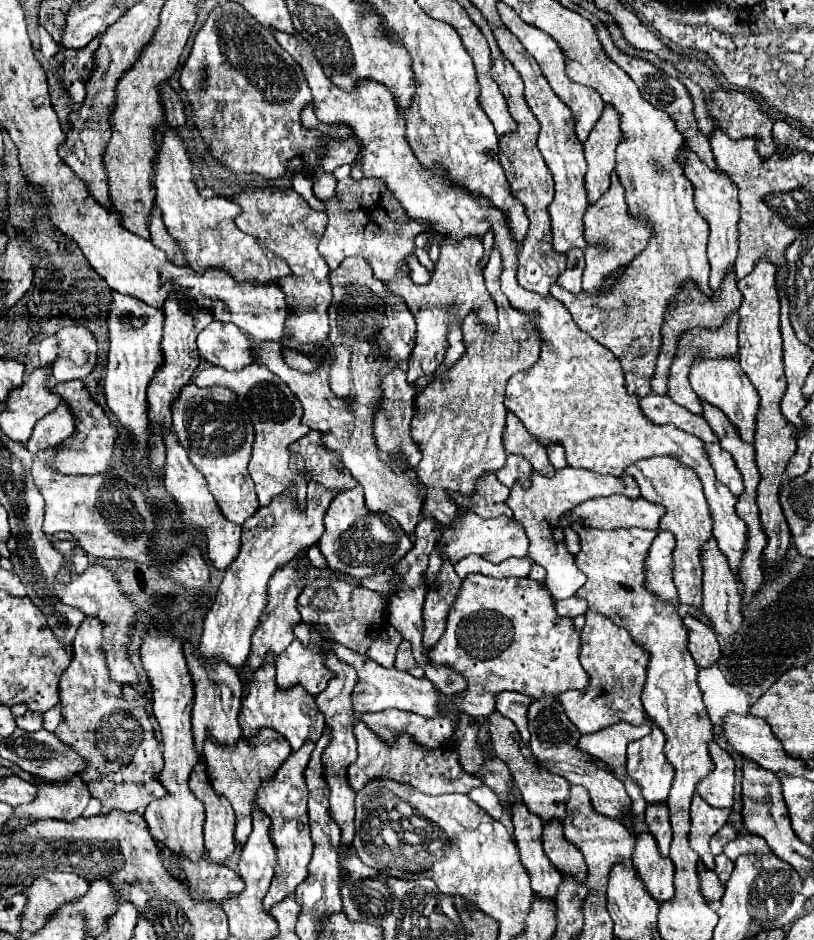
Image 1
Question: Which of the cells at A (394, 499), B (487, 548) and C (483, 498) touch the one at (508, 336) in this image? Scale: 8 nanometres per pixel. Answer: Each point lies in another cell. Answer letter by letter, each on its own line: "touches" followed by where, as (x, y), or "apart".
A: touches (424, 491)
B: touches (453, 522)
C: touches (477, 483)

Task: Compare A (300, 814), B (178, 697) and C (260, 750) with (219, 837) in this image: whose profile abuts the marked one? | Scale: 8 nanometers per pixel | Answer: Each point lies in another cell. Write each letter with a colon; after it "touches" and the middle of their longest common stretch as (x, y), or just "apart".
A: apart
B: touches (204, 819)
C: touches (231, 807)

